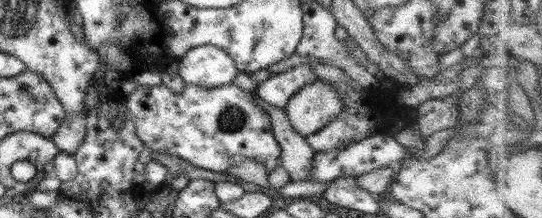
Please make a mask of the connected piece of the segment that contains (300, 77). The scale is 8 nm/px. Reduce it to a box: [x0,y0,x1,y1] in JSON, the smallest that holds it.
[254,64,317,109]

